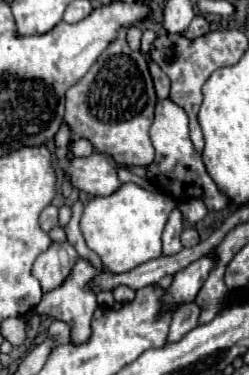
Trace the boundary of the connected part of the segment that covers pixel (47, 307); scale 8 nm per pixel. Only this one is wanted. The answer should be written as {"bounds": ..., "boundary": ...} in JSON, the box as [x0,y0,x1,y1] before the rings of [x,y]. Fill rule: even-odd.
{"bounds":[34,257,102,343],"boundary":[[[78,257],[74,267],[72,267],[72,271],[70,271],[70,275],[66,277],[66,281],[60,287],[44,293],[42,301],[38,303],[38,307],[34,308],[35,313],[41,316],[60,319],[60,321],[66,321],[72,327],[72,343],[84,343],[90,337],[90,319],[92,319],[94,309],[98,307],[96,293],[90,289],[90,283],[100,273],[102,273],[102,269],[96,269],[88,259]]]}

